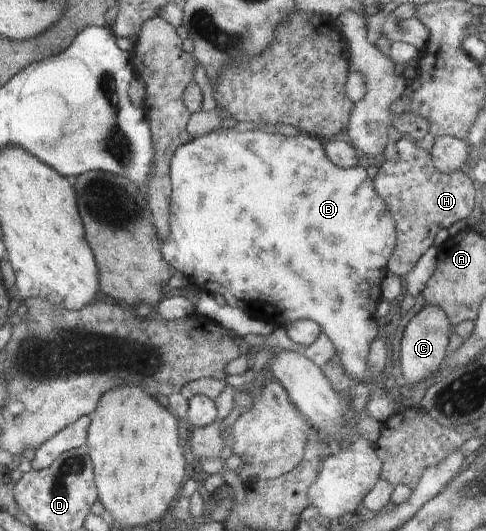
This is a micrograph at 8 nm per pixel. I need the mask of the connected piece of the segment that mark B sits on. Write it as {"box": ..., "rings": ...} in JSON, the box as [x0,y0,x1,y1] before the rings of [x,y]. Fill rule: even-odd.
{"box":[161,128,396,385],"rings":[[[234,128],[225,129],[224,131],[215,130],[214,132],[208,133],[206,136],[192,138],[190,142],[183,144],[177,148],[177,151],[174,151],[172,158],[170,159],[169,164],[169,173],[170,173],[170,184],[171,184],[171,191],[170,191],[170,204],[169,204],[169,233],[167,239],[161,243],[161,255],[166,264],[177,270],[180,274],[183,274],[187,279],[189,284],[192,285],[193,288],[198,290],[200,293],[205,292],[208,294],[216,294],[222,295],[226,300],[226,304],[230,305],[231,307],[236,307],[241,311],[246,313],[246,316],[254,317],[255,319],[267,322],[272,324],[276,329],[277,328],[286,328],[288,323],[293,323],[297,320],[311,320],[314,321],[318,327],[321,328],[321,333],[324,333],[324,336],[327,336],[330,339],[330,342],[334,345],[334,348],[337,350],[337,355],[341,359],[341,365],[343,366],[343,370],[346,371],[346,374],[355,380],[360,382],[367,382],[372,383],[372,385],[381,378],[381,374],[377,374],[374,376],[367,367],[367,358],[369,357],[369,350],[372,346],[372,343],[377,339],[377,335],[379,332],[380,326],[378,325],[378,321],[376,321],[376,311],[379,307],[379,304],[384,300],[383,294],[381,291],[381,282],[385,279],[388,271],[387,266],[392,258],[392,255],[395,251],[395,244],[396,244],[396,229],[395,229],[395,222],[393,219],[393,214],[388,210],[386,203],[383,203],[383,200],[378,196],[378,193],[375,191],[373,187],[372,179],[368,176],[366,170],[362,167],[353,166],[352,168],[340,168],[336,165],[332,164],[332,161],[328,159],[326,156],[323,142],[316,136],[312,136],[302,132],[300,135],[296,135],[295,137],[286,137],[284,135],[275,134],[272,135],[270,133],[264,133],[264,131],[236,131]]]}

